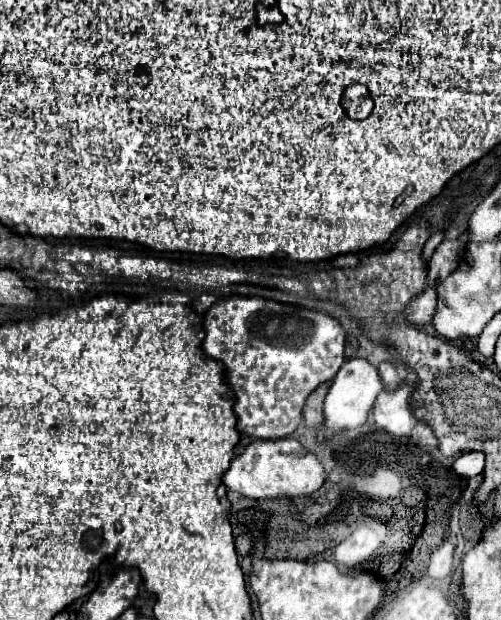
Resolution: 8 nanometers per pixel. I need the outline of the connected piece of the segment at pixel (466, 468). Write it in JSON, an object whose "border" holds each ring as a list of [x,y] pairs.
{"border":[[[463,452],[455,458],[453,470],[463,478],[471,478],[483,472],[483,462],[485,462],[485,456],[481,452]]]}

